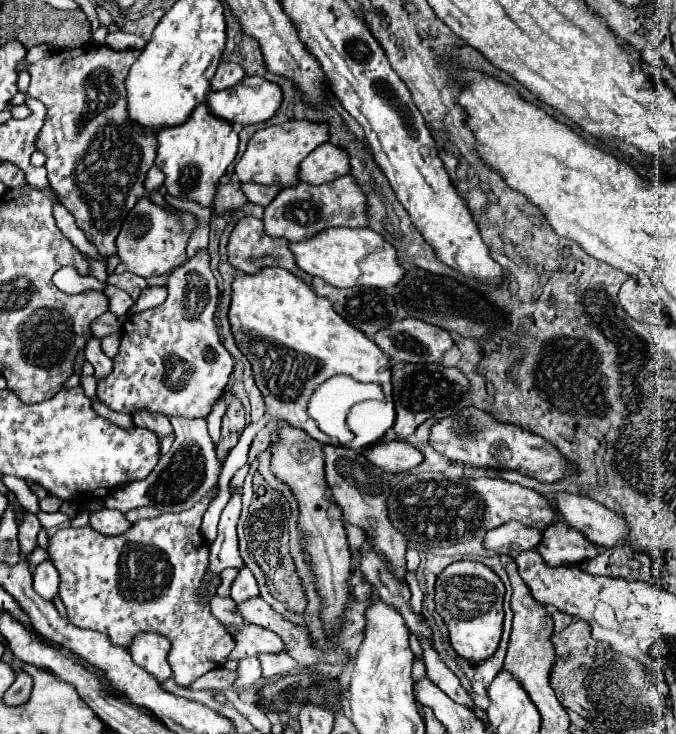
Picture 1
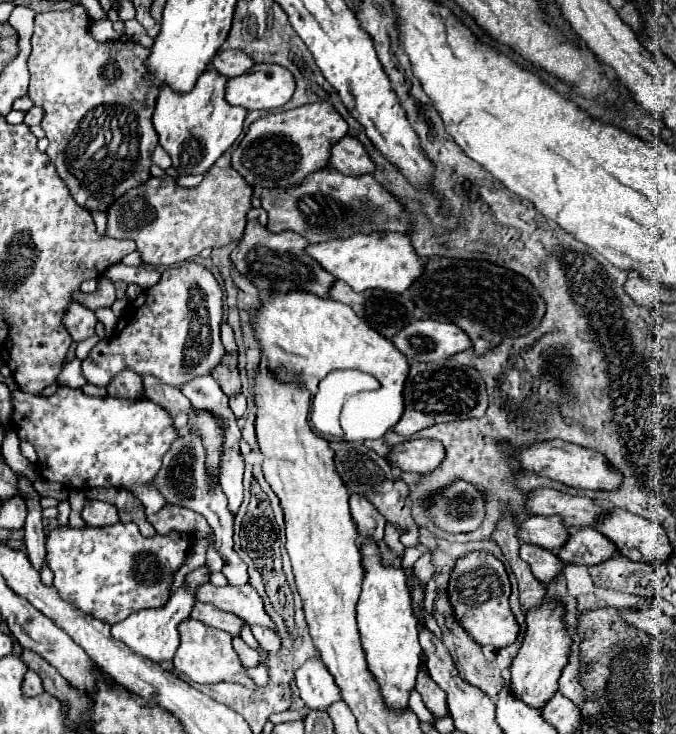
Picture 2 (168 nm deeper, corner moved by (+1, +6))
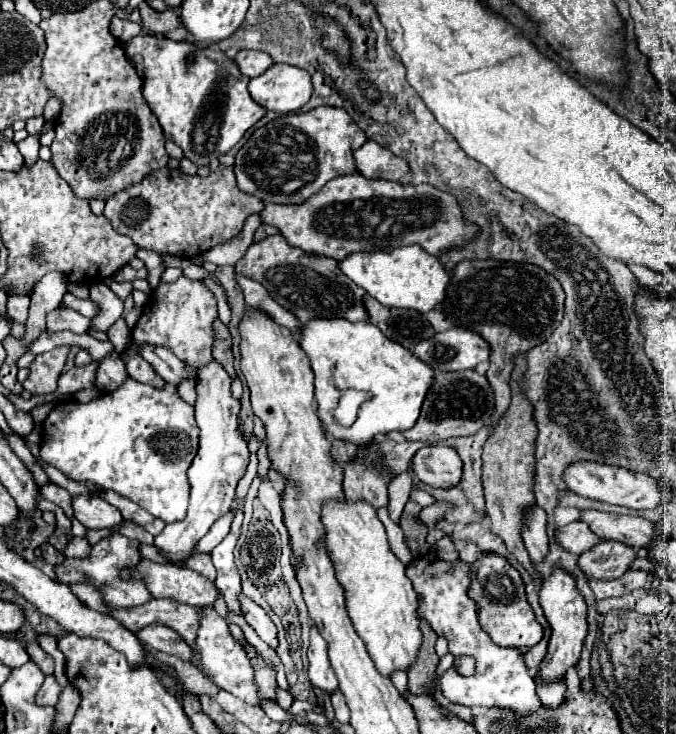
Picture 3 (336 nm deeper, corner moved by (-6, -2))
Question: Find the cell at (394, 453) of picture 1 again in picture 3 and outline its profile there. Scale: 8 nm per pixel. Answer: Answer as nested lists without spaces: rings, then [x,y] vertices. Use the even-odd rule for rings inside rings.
[[[424,446],[412,458],[412,472],[428,486],[452,488],[460,482],[462,460],[454,448]]]

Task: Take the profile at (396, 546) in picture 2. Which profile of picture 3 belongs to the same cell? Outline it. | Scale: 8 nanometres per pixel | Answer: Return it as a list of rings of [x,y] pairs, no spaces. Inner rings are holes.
[[[412,470],[396,476],[392,482],[390,482],[390,504],[388,504],[388,512],[390,512],[390,518],[398,524],[400,522],[400,514],[404,510],[404,504],[408,502],[408,494],[414,486],[414,474]]]

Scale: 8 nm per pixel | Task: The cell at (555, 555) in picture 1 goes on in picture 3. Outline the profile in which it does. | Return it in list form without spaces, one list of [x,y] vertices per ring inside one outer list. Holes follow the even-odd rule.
[[[600,540],[592,550],[580,554],[578,566],[588,578],[614,580],[630,568],[634,558],[636,558],[634,548],[618,542]]]

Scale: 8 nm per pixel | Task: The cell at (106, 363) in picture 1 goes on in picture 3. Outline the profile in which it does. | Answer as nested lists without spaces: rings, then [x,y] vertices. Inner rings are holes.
[[[52,310],[48,312],[48,330],[56,332],[56,330],[70,330],[76,334],[86,334],[90,328],[90,318],[82,316],[76,310]]]

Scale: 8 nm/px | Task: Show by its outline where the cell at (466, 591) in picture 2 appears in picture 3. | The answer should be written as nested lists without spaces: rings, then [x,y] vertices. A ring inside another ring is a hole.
[[[484,554],[470,566],[468,596],[478,606],[478,620],[482,630],[502,648],[530,648],[540,642],[542,626],[534,620],[534,612],[526,602],[520,574],[498,554]]]

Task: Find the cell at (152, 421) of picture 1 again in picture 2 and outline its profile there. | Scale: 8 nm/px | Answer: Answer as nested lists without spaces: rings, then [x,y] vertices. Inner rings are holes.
[[[123,370],[123,374],[117,374],[107,384],[107,392],[119,398],[141,398],[143,396],[141,376],[133,374],[133,370]]]

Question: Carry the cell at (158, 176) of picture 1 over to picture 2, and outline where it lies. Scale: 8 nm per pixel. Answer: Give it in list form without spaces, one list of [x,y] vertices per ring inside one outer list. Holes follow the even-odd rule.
[[[157,146],[153,152],[153,164],[161,166],[163,170],[167,170],[171,166],[171,156],[167,154],[167,150],[163,150],[163,146]]]

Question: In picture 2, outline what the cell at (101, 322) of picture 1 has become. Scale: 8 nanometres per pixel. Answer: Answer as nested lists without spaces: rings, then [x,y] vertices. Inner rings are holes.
[[[99,278],[99,286],[95,292],[91,294],[83,294],[83,292],[73,292],[73,300],[79,302],[81,306],[87,306],[89,310],[97,310],[101,306],[111,306],[115,302],[115,288],[113,282],[109,278]]]

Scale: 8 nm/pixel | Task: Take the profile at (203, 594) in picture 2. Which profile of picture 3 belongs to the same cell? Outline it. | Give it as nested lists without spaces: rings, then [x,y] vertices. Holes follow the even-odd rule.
[[[142,560],[142,566],[138,566],[134,574],[146,582],[154,598],[174,598],[178,602],[204,608],[214,606],[220,594],[216,584],[206,580],[202,574],[188,568],[178,568],[174,564],[162,566],[150,560]]]

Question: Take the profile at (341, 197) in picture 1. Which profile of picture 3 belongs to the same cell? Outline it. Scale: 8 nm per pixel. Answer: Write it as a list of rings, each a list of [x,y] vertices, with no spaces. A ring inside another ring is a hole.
[[[360,174],[338,176],[330,180],[318,194],[302,204],[266,204],[262,210],[262,222],[272,224],[280,234],[294,246],[300,246],[308,254],[320,254],[334,260],[346,258],[346,254],[374,250],[374,248],[396,248],[408,244],[420,244],[426,252],[438,254],[452,246],[462,246],[466,240],[478,232],[478,226],[468,224],[460,216],[460,208],[452,194],[446,194],[430,184],[404,186],[400,182],[388,180],[366,180]]]

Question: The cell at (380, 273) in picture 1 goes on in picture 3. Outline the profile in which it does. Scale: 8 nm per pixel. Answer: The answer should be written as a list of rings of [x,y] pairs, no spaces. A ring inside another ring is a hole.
[[[418,244],[394,248],[390,252],[384,250],[354,252],[340,260],[338,266],[354,284],[364,288],[380,304],[394,308],[412,308],[418,312],[428,312],[434,306],[438,306],[444,298],[450,280],[438,258],[422,250]]]

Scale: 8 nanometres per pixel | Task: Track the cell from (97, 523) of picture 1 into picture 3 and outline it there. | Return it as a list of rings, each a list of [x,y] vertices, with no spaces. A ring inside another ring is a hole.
[[[82,494],[72,498],[74,506],[74,516],[92,530],[102,530],[102,528],[114,528],[122,522],[122,514],[116,506],[108,504],[96,494]]]

